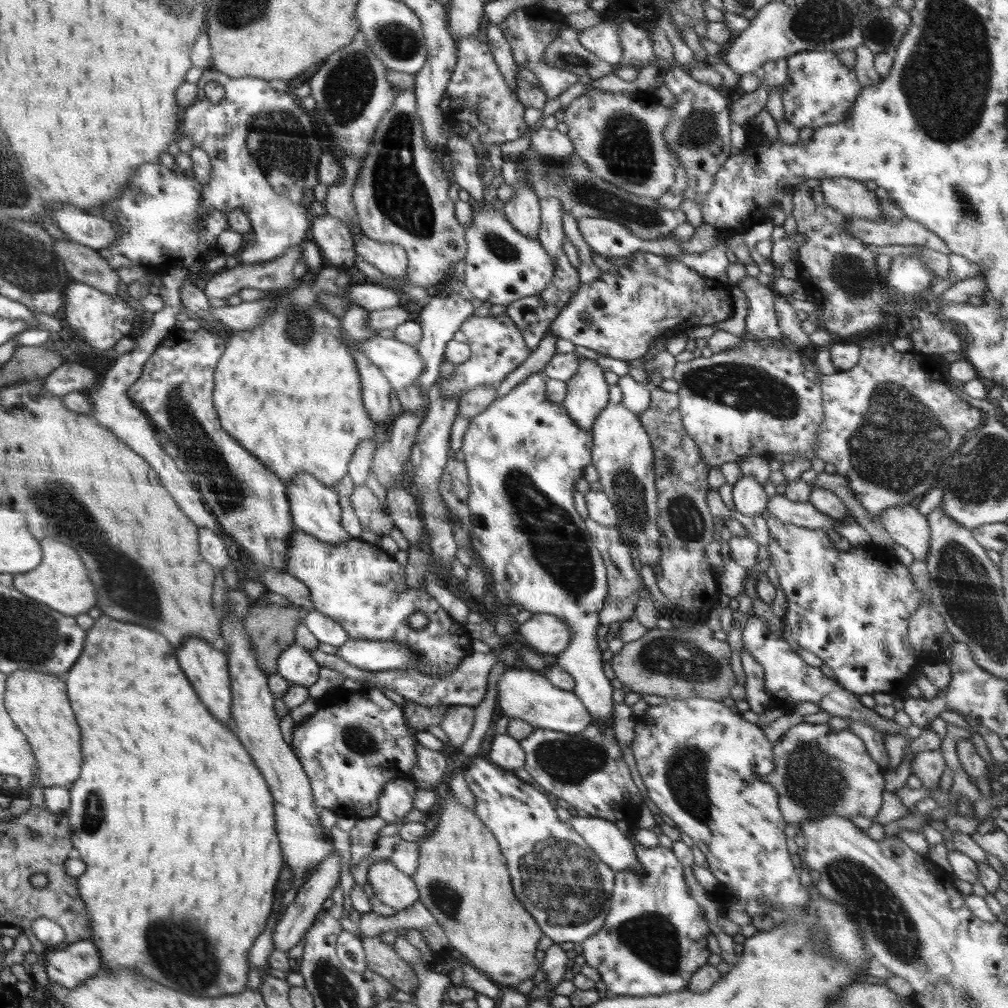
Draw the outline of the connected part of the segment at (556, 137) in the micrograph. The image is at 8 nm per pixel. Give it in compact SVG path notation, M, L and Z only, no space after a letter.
M543 126L532 133L530 147L556 163L565 161L567 156L575 152L573 142L566 133Z

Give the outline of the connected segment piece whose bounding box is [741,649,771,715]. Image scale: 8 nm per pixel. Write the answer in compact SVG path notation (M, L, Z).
M742 649L741 662L746 673L745 700L750 705L752 712L762 714L771 708L770 697L765 691L764 670L762 665L753 658L749 650Z

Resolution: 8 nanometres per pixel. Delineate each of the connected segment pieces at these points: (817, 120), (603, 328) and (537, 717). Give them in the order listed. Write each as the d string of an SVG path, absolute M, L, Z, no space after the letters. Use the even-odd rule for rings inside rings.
M815 49L798 52L787 59L787 69L787 82L782 84L780 96L785 119L799 129L806 126L814 130L843 121L863 87L855 70L840 63L836 52Z
M637 251L627 257L631 257L632 263L628 267L619 267L619 275L601 272L592 284L581 283L571 301L560 309L546 335L554 335L557 340L571 340L575 345L585 346L610 358L631 361L648 353L654 337L662 337L668 328L674 330L674 336L732 317L730 291L718 280L704 277L683 262L668 261L666 255Z
M522 667L506 668L496 684L496 717L509 716L525 720L533 727L578 734L592 721L592 716L583 702L573 693L554 686L536 670Z

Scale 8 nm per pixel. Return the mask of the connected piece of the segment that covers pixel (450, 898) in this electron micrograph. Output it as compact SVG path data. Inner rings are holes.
M446 789L446 805L438 815L438 827L428 837L418 841L419 862L413 880L419 891L419 902L424 904L436 919L449 941L449 949L456 949L464 956L464 961L477 967L494 983L504 986L517 986L524 980L530 980L541 968L536 959L538 941L542 938L542 930L533 916L516 899L512 881L506 867L506 859L502 856L499 842L492 831L482 824L474 810L464 808L453 797L451 790Z

